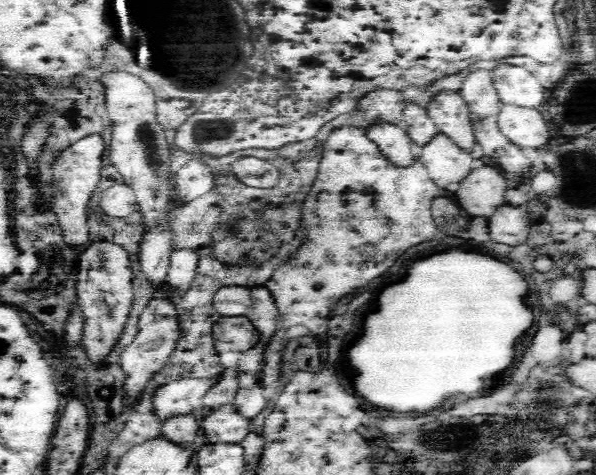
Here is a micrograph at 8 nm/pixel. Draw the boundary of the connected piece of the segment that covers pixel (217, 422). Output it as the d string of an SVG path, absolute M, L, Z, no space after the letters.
M229 403L211 409L211 415L201 421L209 443L239 443L245 439L247 425L251 419L239 415L239 411Z

